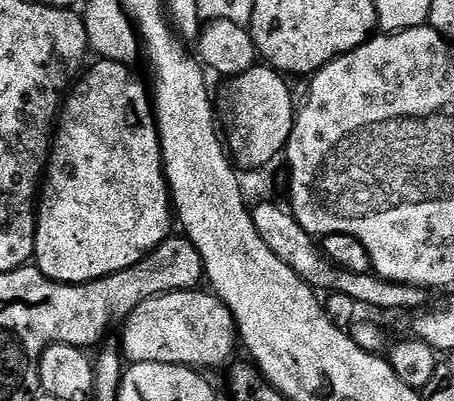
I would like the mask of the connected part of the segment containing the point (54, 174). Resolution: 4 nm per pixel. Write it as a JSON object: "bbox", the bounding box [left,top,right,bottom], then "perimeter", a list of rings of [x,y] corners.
{"bbox":[34,61,174,282],"perimeter":[[[97,61],[97,66],[92,71],[89,69],[71,87],[70,93],[62,103],[62,109],[58,115],[58,125],[54,130],[54,137],[50,147],[50,157],[46,167],[46,173],[42,179],[42,189],[38,194],[38,213],[36,215],[36,249],[34,253],[34,265],[45,276],[56,282],[93,282],[99,278],[110,276],[114,272],[122,272],[142,260],[148,254],[169,237],[168,230],[174,226],[174,207],[170,197],[168,182],[164,178],[164,161],[160,155],[160,137],[156,131],[156,115],[150,90],[131,74],[129,67],[122,62]]]}

